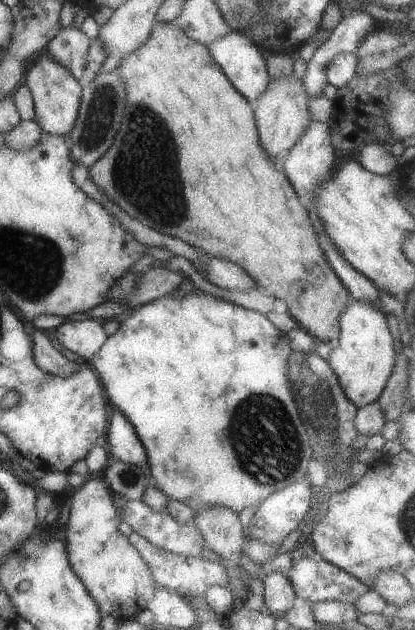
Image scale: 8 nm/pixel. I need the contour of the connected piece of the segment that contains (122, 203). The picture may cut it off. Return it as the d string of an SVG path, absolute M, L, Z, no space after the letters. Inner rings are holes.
M156 22L152 26L151 34L148 34L148 40L144 44L140 44L140 48L136 48L134 52L130 52L120 60L120 64L115 69L124 84L124 94L126 94L126 102L124 102L124 112L122 112L122 120L120 120L120 128L114 138L112 145L108 151L94 162L89 168L92 184L96 184L104 196L112 203L117 205L124 214L128 214L130 218L138 220L140 224L148 226L161 234L177 237L189 246L194 246L210 256L216 258L224 258L230 260L245 273L258 289L263 291L270 297L278 298L286 303L288 315L296 322L298 327L318 343L326 343L329 340L338 337L338 316L340 312L346 308L350 301L346 288L342 282L338 280L338 276L332 272L332 268L328 266L328 260L324 256L324 252L318 246L318 236L314 232L314 224L306 212L306 208L300 204L298 196L295 194L290 182L286 180L284 172L280 168L280 164L274 160L270 160L264 154L264 148L260 147L258 134L256 131L255 120L253 118L249 101L241 96L222 74L220 68L216 66L210 52L204 45L187 38L176 26L172 24L160 24ZM176 202L178 212L184 210L184 214L178 216L178 224L174 228L174 212L172 206Z

